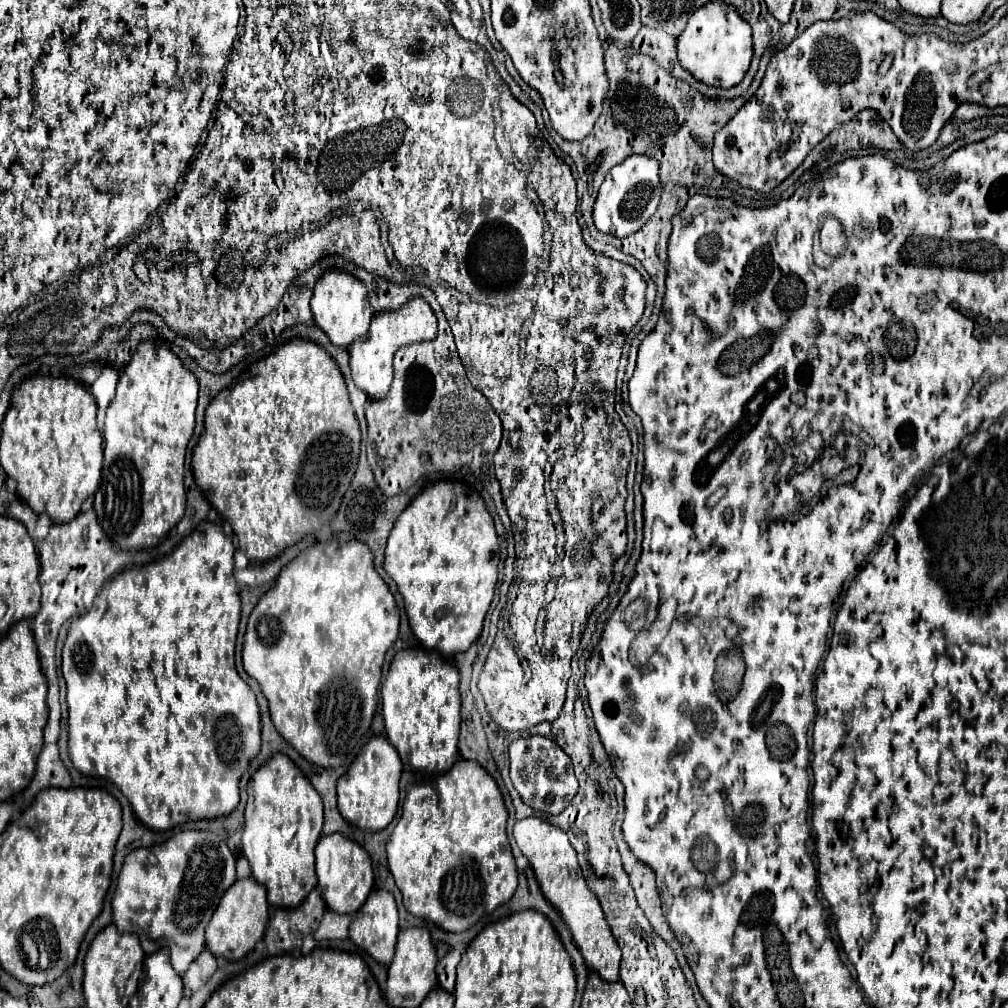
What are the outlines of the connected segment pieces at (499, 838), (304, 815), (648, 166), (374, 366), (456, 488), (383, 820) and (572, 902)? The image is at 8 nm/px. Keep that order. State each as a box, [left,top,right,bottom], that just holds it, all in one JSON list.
[[386,751,518,932],[242,754,322,908],[594,156,660,238],[348,298,436,400],[384,482,500,656],[338,736,402,830],[514,816,620,982]]

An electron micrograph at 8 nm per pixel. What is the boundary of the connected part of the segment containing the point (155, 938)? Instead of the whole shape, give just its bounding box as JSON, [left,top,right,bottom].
[112,830,236,974]

